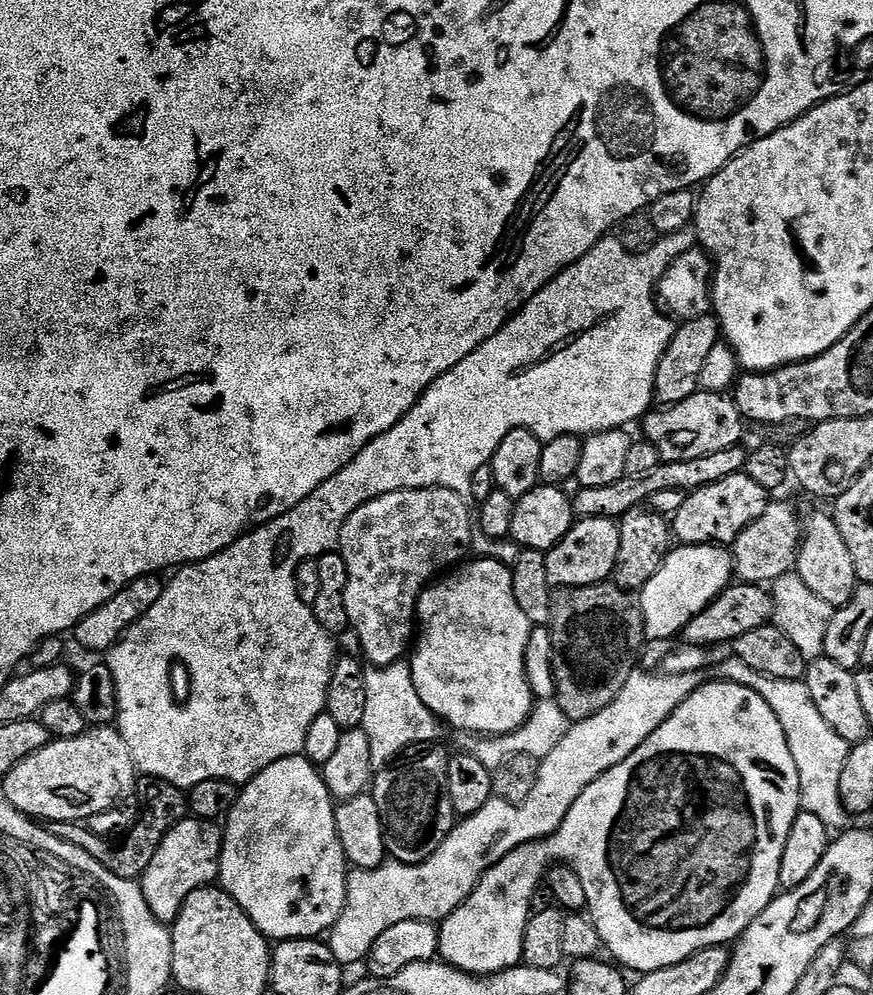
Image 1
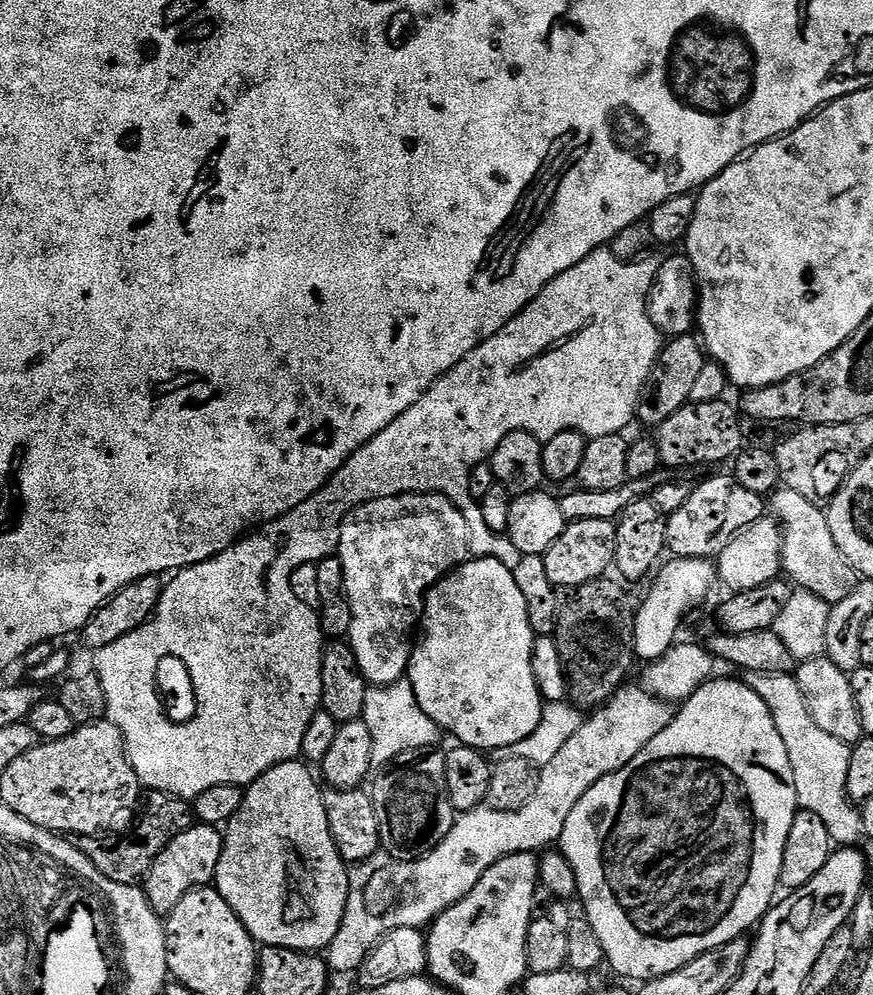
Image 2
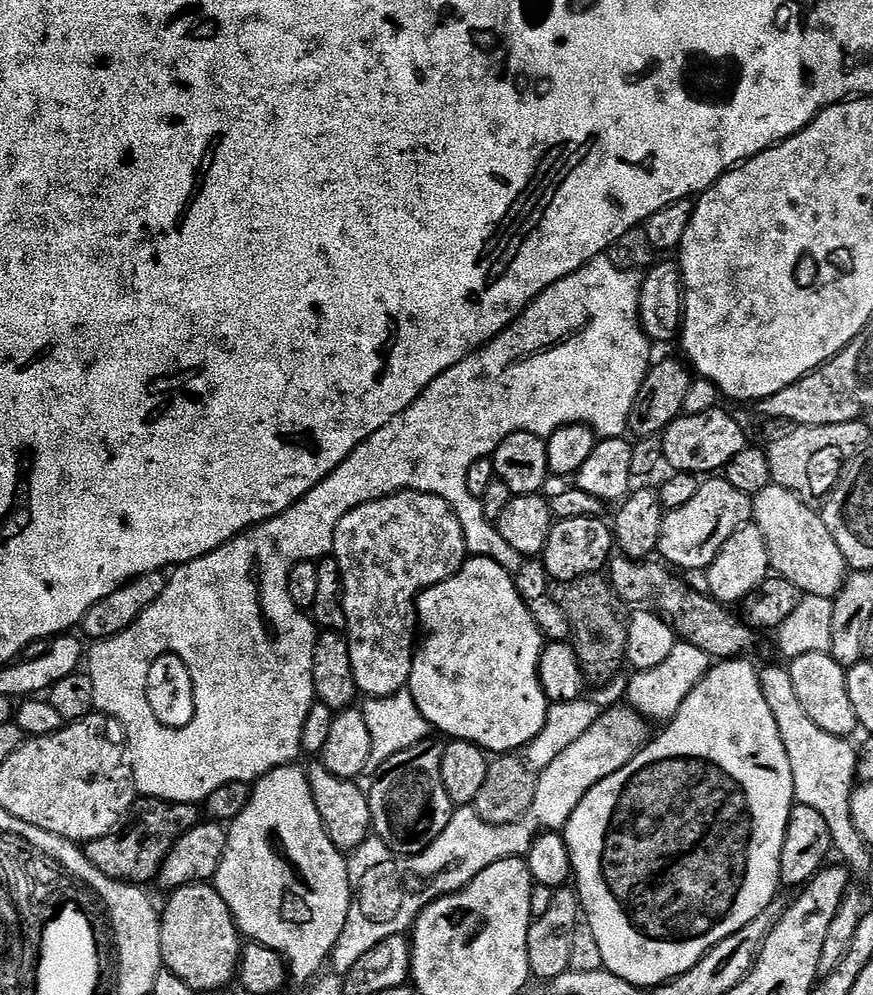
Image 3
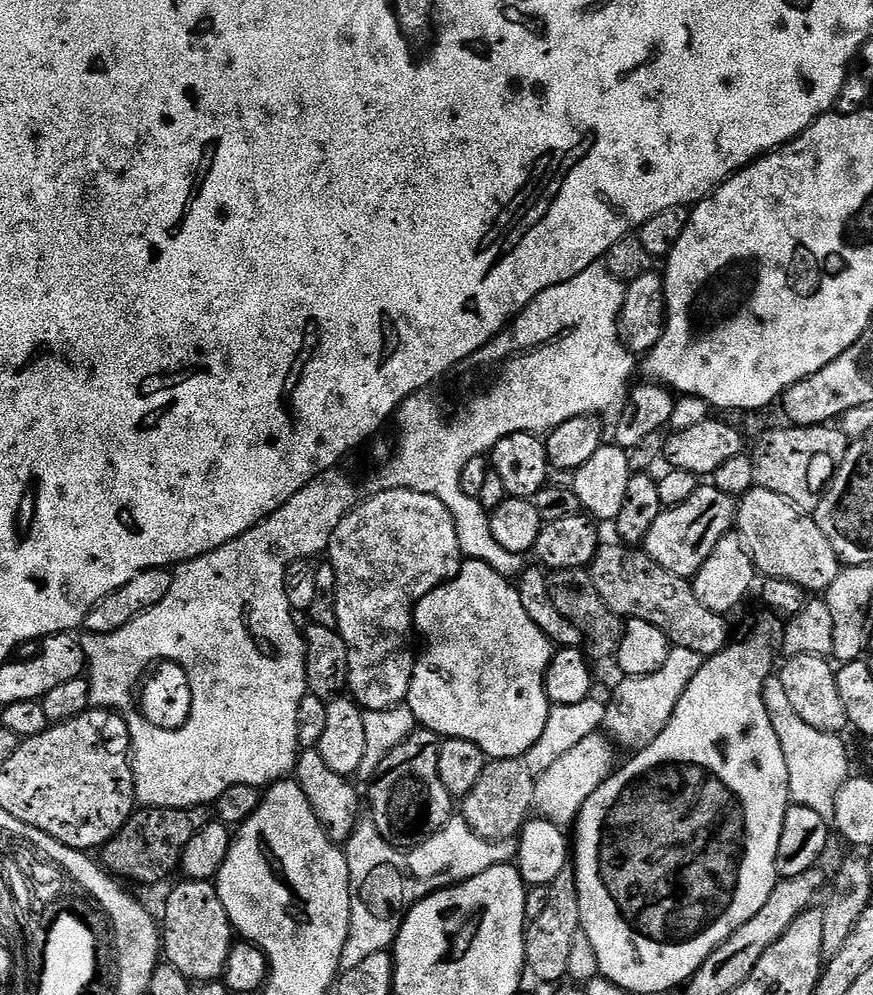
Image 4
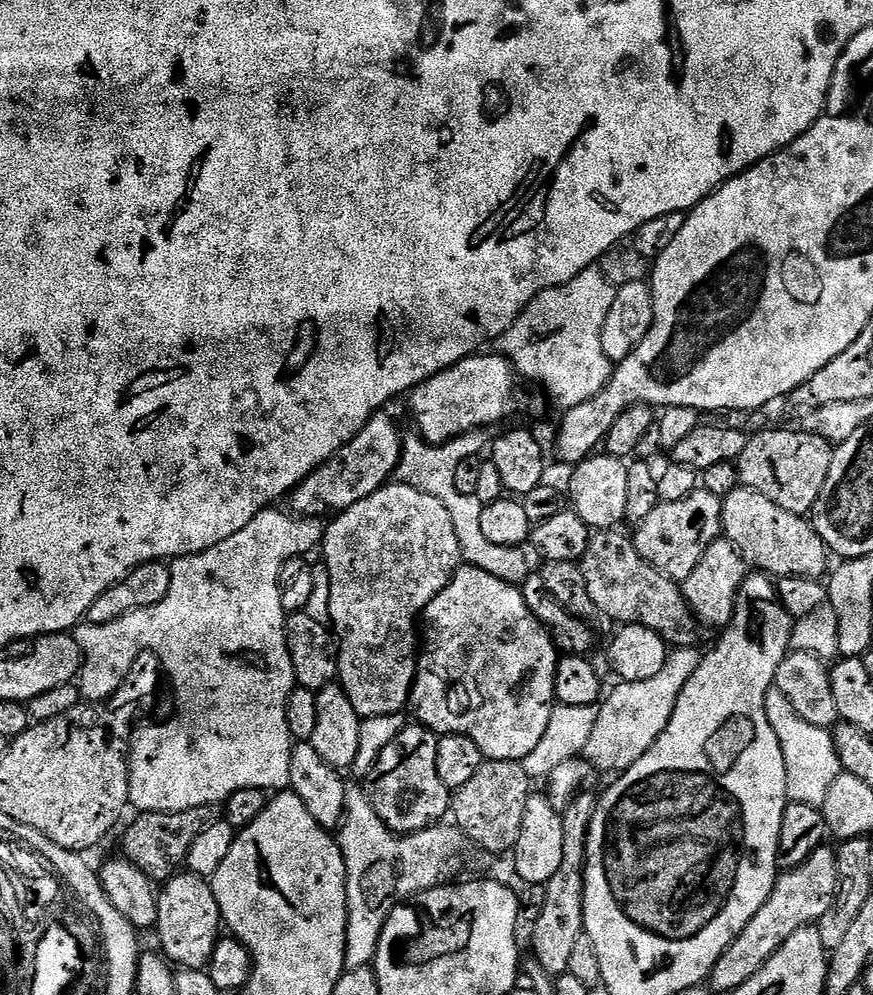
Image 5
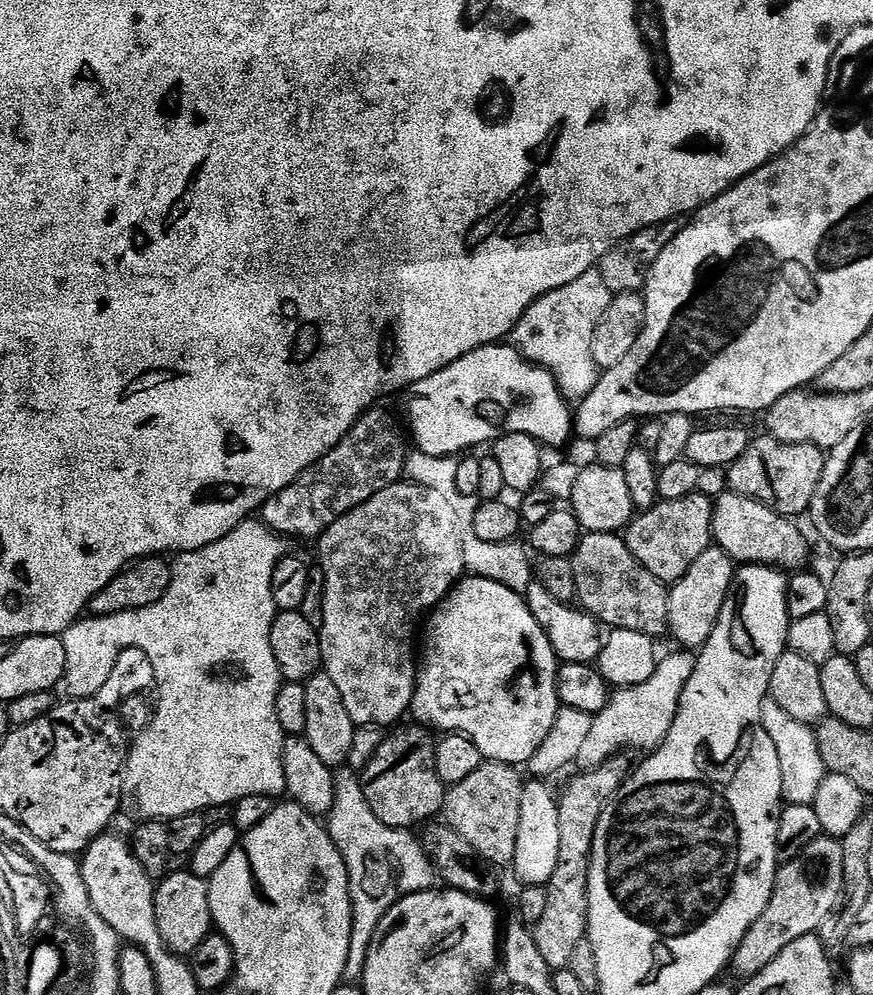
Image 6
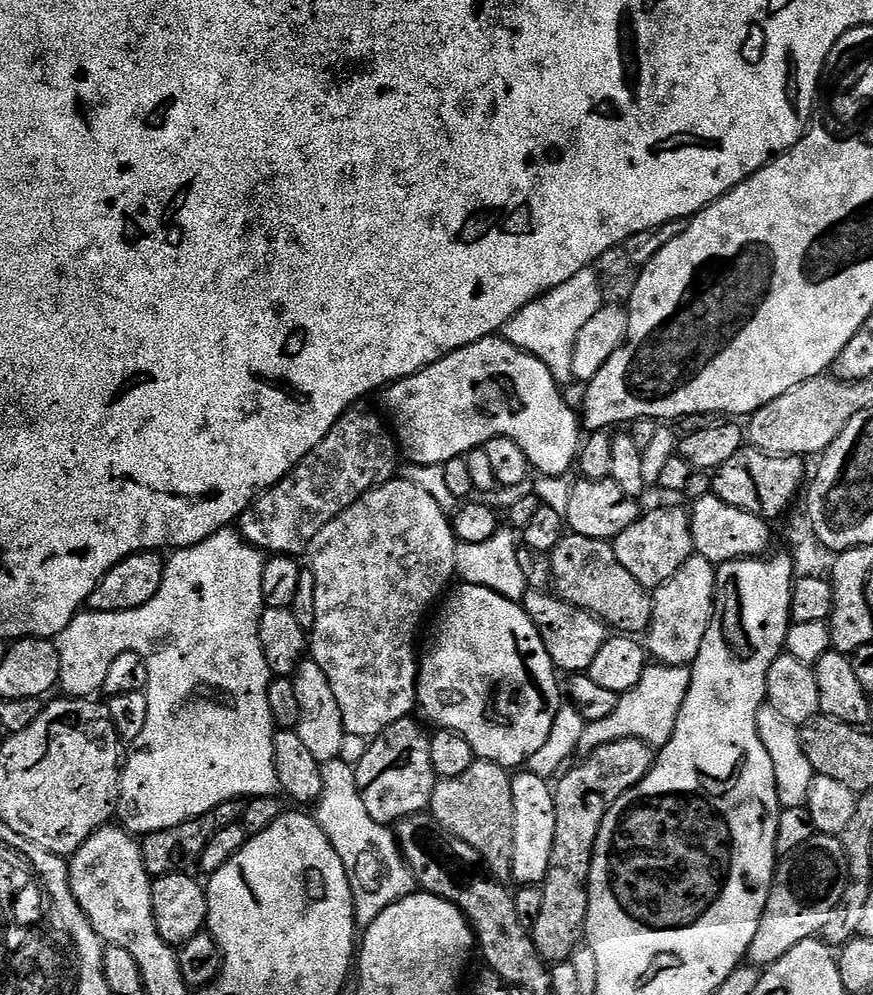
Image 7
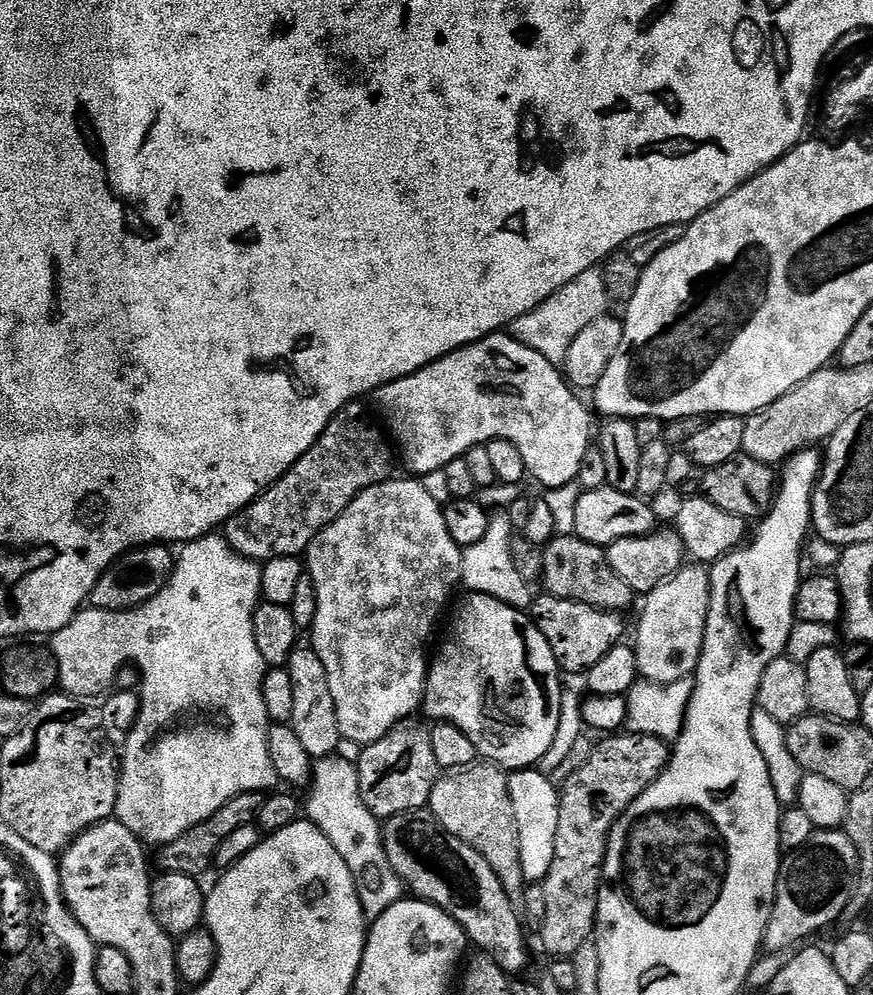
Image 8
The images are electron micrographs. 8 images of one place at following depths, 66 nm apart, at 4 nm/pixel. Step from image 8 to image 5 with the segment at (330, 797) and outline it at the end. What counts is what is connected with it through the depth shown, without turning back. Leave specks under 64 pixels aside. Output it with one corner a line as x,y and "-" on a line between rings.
349,786
344,822
338,829
338,843
348,875
348,933
344,966
345,969
367,968
376,959
376,947
384,924
399,904
419,892
438,888
459,877
456,875
460,872
466,837
448,822
411,834
391,832
382,818
378,818
369,793

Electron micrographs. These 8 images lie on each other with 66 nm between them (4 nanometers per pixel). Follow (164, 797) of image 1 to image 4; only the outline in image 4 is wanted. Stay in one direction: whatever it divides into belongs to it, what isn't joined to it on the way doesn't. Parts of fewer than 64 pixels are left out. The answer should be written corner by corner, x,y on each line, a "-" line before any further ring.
211,807
198,808
146,808
133,811
122,830
102,849
104,864
116,878
126,876
140,884
156,884
172,871
180,868
180,859
190,846
190,838
197,836
205,824
211,824
214,812

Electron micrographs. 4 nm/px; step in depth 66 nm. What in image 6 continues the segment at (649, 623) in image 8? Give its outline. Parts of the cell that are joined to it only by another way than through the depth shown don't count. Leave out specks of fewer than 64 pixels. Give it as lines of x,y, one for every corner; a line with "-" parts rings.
713,546
699,558
694,558
690,570
686,570
686,574
671,585
668,594
668,632
680,643
677,645
681,649
699,650
704,647
718,622
718,614
722,614
722,606
732,588
733,575
734,561
721,548

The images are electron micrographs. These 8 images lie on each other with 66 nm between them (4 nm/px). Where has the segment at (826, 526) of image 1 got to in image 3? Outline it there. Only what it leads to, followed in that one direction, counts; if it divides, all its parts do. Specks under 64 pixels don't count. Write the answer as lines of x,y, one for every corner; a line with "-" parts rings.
770,483
752,497
752,520
766,542
771,571
786,578
786,582
794,582
794,586
798,586
798,590
805,596
817,596
833,601
848,581
850,569
842,550
838,550
838,542
834,542
834,534
826,530
823,515
812,508
815,507
809,501
799,500
794,494
790,494
790,490

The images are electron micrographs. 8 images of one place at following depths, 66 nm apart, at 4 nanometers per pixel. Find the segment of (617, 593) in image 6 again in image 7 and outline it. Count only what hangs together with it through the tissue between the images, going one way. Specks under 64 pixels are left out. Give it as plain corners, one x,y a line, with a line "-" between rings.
565,534
550,553
550,559
550,584
560,599
594,614
617,633
647,633
652,622
653,593
644,588
622,562
618,562
615,547
609,541

